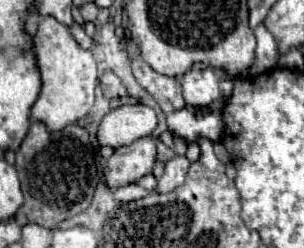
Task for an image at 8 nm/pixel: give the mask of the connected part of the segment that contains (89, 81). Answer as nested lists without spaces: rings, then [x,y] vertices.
[[[41,17],[37,33],[33,37],[33,53],[37,57],[37,69],[41,73],[41,93],[31,107],[31,121],[41,121],[53,131],[65,129],[85,117],[93,107],[95,85],[97,85],[97,65],[91,51],[85,51],[71,37],[69,27],[61,25],[53,17]]]

